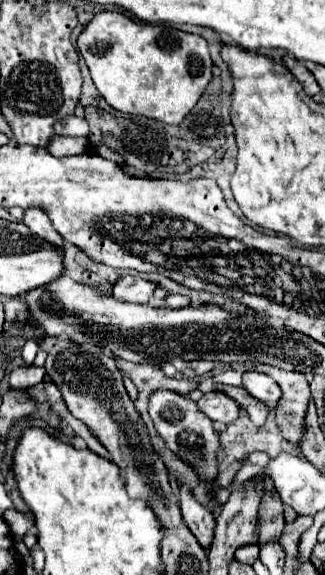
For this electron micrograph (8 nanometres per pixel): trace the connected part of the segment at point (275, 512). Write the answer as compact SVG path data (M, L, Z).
M265 493L259 505L259 535L261 541L269 541L273 537L279 537L283 527L285 527L285 519L283 519L283 503L279 501L277 493Z

